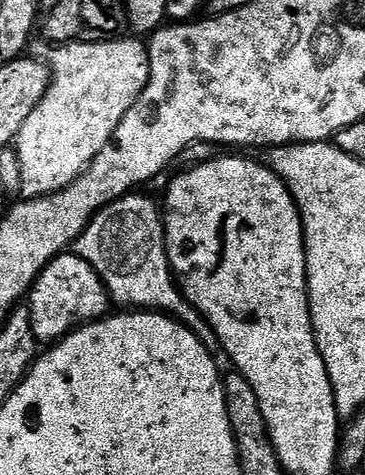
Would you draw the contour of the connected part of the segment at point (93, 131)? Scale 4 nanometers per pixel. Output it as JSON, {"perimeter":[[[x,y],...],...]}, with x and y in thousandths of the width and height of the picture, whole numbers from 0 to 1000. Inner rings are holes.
{"perimeter":[[[315,82],[307,86],[186,86],[178,95],[148,95],[140,101],[137,120],[132,118],[137,181],[121,200],[121,208],[110,208],[99,234],[88,234],[88,242],[77,242],[77,251],[66,251],[66,267],[55,267],[44,291],[44,307],[49,305],[49,364],[60,371],[58,413],[63,417],[123,415],[129,406],[159,406],[175,394],[197,387],[247,349],[252,335],[263,335],[263,326],[274,318],[285,318],[285,309],[307,293],[318,267],[329,267],[329,251],[340,251],[340,242],[351,242],[351,225],[362,225],[362,217],[373,217],[373,208],[384,208],[384,200],[411,164],[411,116],[403,97],[392,88],[386,95],[378,86],[334,84],[345,82]]]}

